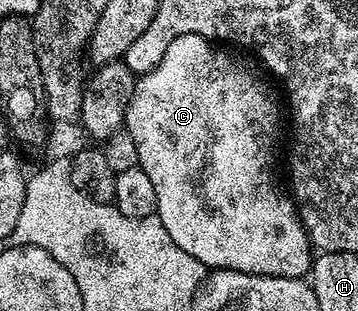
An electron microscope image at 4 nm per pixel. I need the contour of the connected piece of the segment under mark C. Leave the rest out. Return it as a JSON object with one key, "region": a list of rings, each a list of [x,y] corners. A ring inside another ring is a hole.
{"region":[[[185,35],[176,37],[172,45],[164,53],[160,65],[146,75],[137,76],[137,83],[126,106],[124,131],[130,136],[130,141],[138,153],[137,166],[148,173],[152,186],[156,189],[158,202],[157,217],[167,229],[168,234],[186,253],[190,253],[196,261],[200,261],[206,269],[221,269],[223,271],[243,271],[249,275],[271,275],[272,277],[288,277],[301,279],[311,270],[312,244],[306,235],[306,227],[298,216],[298,208],[287,188],[278,180],[278,142],[282,139],[282,115],[284,119],[284,103],[274,92],[271,80],[257,66],[253,67],[246,59],[241,59],[233,50],[222,45],[215,45],[202,35]]]}

